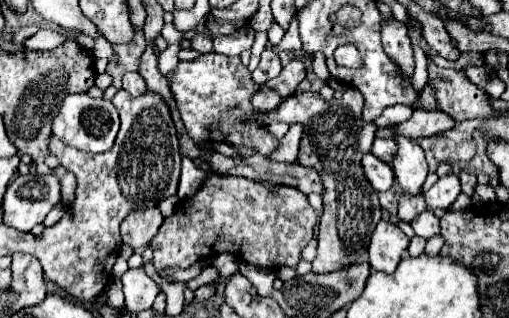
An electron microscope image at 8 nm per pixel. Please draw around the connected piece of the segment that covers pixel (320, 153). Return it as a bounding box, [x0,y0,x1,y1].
[263,88,381,272]

